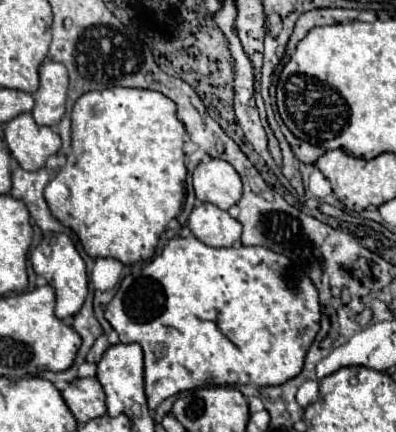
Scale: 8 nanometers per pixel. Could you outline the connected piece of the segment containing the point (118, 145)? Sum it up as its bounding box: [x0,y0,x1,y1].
[45,88,187,264]

